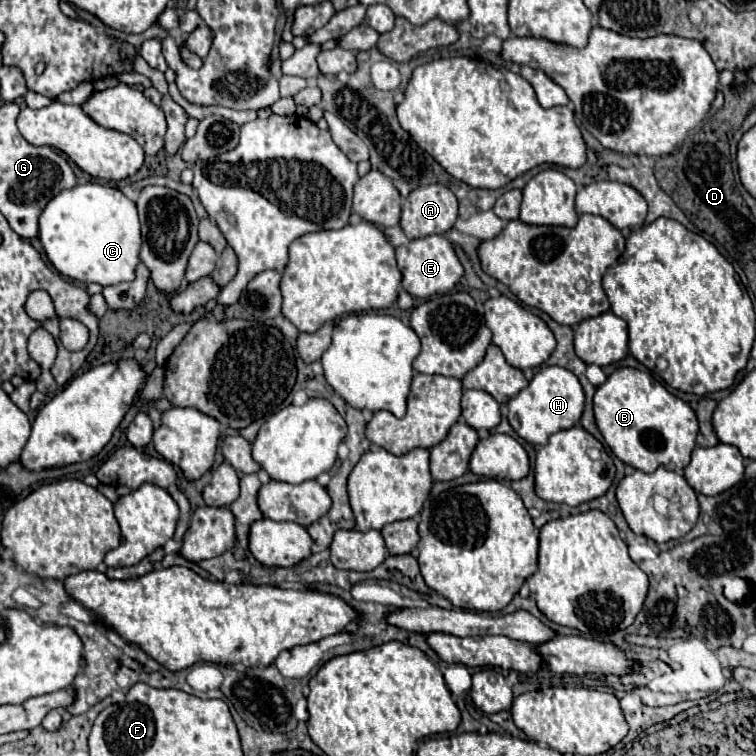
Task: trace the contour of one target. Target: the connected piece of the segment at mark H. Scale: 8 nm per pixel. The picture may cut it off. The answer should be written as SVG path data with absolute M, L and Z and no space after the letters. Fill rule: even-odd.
M557 365L543 367L539 373L535 373L535 377L523 391L519 391L515 397L509 399L507 419L521 439L525 439L531 445L545 445L555 431L569 429L579 423L583 413L583 403L585 395L581 383L571 371Z

